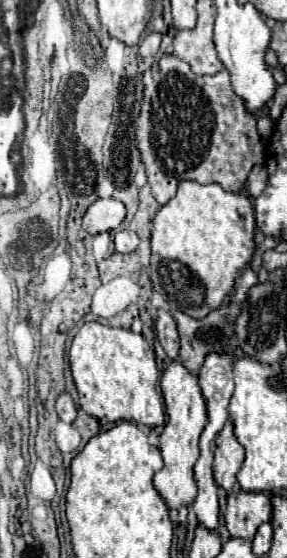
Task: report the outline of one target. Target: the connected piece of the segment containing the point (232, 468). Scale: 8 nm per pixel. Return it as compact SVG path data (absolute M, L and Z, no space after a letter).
M228 420L218 434L216 450L214 450L214 480L226 492L230 492L232 484L236 482L236 474L244 462L244 446L236 440L234 422Z

